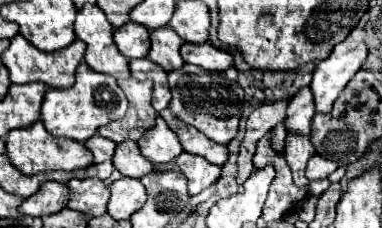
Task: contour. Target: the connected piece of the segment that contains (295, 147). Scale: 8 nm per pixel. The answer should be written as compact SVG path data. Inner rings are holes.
M288 134L286 136L286 162L292 170L292 178L296 186L308 188L308 178L304 176L306 162L314 156L314 146L310 144L308 136Z

